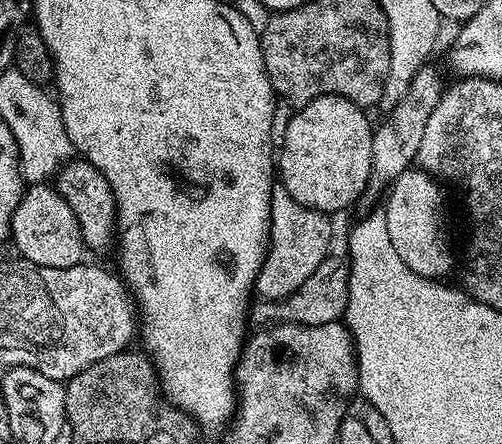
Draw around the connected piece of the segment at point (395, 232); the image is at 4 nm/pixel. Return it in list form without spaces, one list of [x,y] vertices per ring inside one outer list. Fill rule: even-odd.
[[[408,169],[390,183],[386,192],[387,204],[382,208],[385,213],[385,225],[389,233],[389,241],[393,241],[393,249],[413,273],[426,279],[442,280],[443,275],[451,271],[451,247],[447,244],[447,231],[443,228],[443,199],[439,196],[440,184],[422,169]]]

